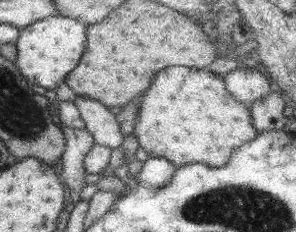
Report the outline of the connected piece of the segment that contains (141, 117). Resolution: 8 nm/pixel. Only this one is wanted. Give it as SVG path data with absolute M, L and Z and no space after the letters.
M166 67L156 73L152 85L140 101L134 119L133 136L148 158L164 157L176 169L186 163L222 167L230 153L256 137L249 108L238 103L226 89L223 79L208 71L190 67Z

